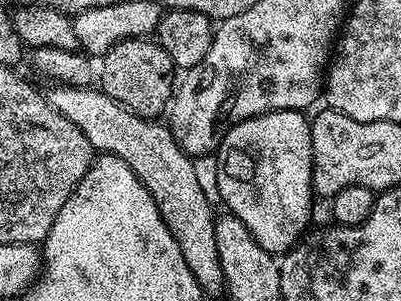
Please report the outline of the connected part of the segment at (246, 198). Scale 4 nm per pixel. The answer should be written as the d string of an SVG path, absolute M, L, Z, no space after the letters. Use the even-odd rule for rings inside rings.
M299 109L266 112L264 115L242 120L231 125L225 138L218 145L217 178L220 201L227 211L247 226L257 244L270 255L282 256L299 243L309 229L314 202L311 186L311 128L306 114Z

